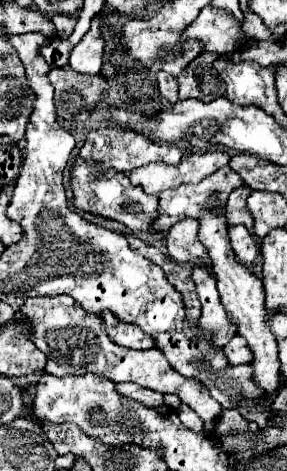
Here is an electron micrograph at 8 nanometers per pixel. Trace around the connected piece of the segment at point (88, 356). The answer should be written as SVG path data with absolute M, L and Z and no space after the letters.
M70 296L28 298L20 306L20 314L22 314L22 320L28 322L30 326L34 346L46 354L48 374L62 378L66 374L94 372L114 382L134 382L142 388L156 390L162 394L176 394L204 420L204 432L214 430L214 420L222 412L220 404L208 394L208 390L198 380L188 380L182 374L178 374L158 348L128 350L124 346L116 346L108 338L102 318L96 318L96 314L88 314Z

